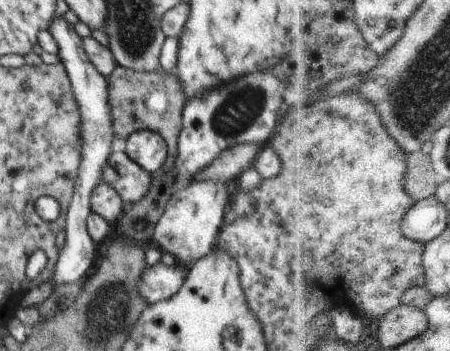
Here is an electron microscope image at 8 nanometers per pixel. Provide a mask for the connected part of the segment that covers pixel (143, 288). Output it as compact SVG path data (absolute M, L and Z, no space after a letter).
M161 261L154 265L146 265L140 279L136 281L139 295L149 304L156 304L173 297L182 288L187 276L188 269L182 265L177 263L167 266Z

